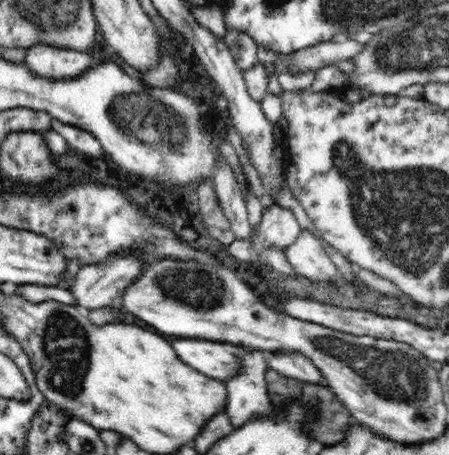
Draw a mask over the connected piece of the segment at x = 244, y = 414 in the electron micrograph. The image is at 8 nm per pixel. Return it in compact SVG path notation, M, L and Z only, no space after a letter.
M246 346L234 348L238 352L238 359L240 359L242 367L233 377L229 378L228 382L225 382L226 391L228 391L228 402L225 410L230 417L232 426L238 428L252 417L271 417L274 406L270 401L266 386L265 369L269 367L269 364L264 360L264 352L262 350L249 350Z

